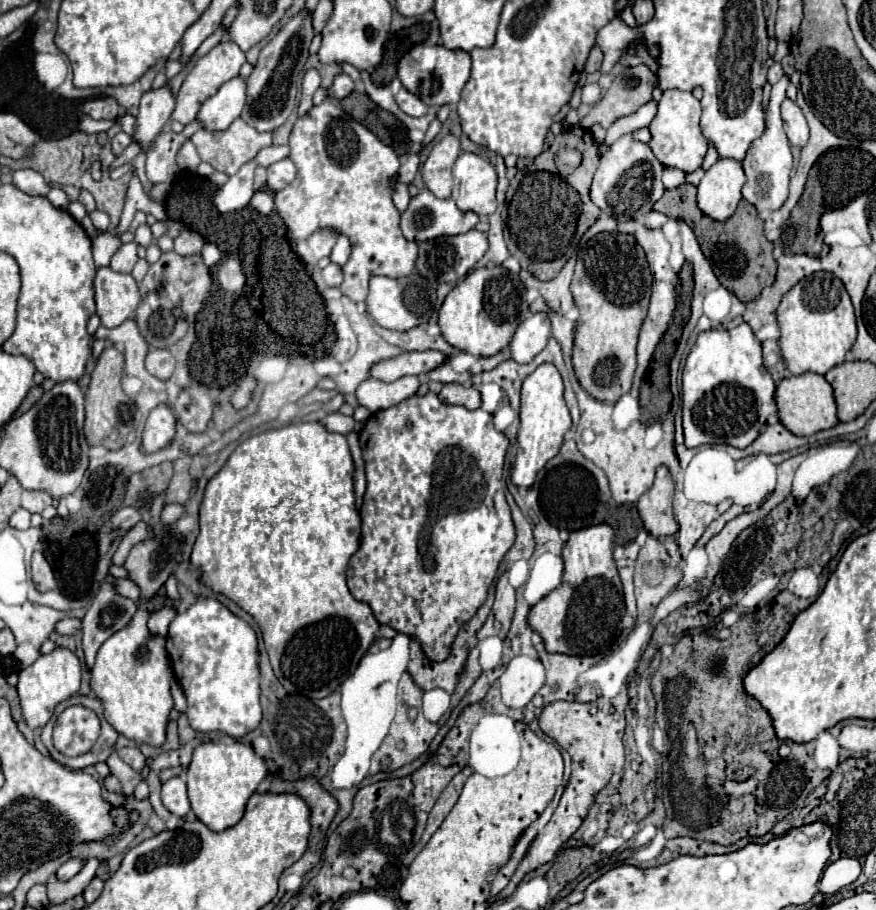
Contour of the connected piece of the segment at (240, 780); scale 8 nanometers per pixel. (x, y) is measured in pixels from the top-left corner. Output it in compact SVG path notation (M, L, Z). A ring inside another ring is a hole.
M228 738L228 744L200 744L192 754L188 766L188 798L198 820L210 830L220 832L240 822L248 798L266 778L266 762L254 752L250 744Z

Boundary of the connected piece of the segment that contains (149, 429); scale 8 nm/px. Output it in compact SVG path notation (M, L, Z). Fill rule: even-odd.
M158 404L146 420L146 428L142 434L142 450L150 454L168 446L174 440L176 426L178 418L174 410L168 404Z

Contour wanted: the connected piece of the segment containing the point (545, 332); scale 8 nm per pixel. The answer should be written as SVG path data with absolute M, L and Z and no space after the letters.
M536 312L526 318L514 332L510 340L512 360L528 364L540 354L550 338L550 316L548 312Z

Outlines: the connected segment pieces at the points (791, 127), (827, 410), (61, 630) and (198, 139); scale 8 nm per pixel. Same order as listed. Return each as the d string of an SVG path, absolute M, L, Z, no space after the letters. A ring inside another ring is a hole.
M786 98L782 102L780 110L782 110L782 122L784 122L784 130L788 134L788 140L794 146L804 146L806 140L808 140L808 124L806 124L802 110L790 98Z
M806 372L800 376L788 376L778 384L774 398L778 404L780 422L796 436L812 436L820 430L834 428L840 422L836 416L836 402L834 402L832 386L826 382L822 374Z
M66 616L64 620L60 620L60 622L56 624L56 632L58 632L58 634L72 636L74 632L80 630L80 626L82 626L82 622L80 622L78 618L70 618L70 616Z
M238 118L224 132L198 130L192 136L192 144L196 146L202 162L232 176L242 164L252 160L260 148L272 144L272 132L260 134L256 128Z

